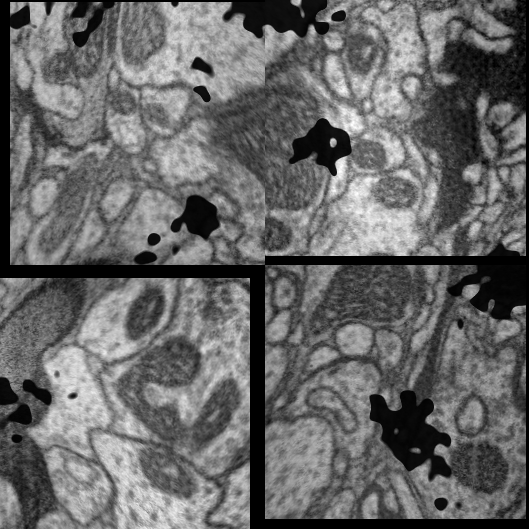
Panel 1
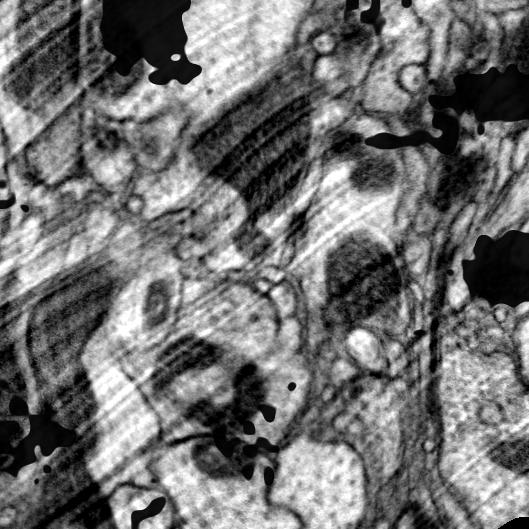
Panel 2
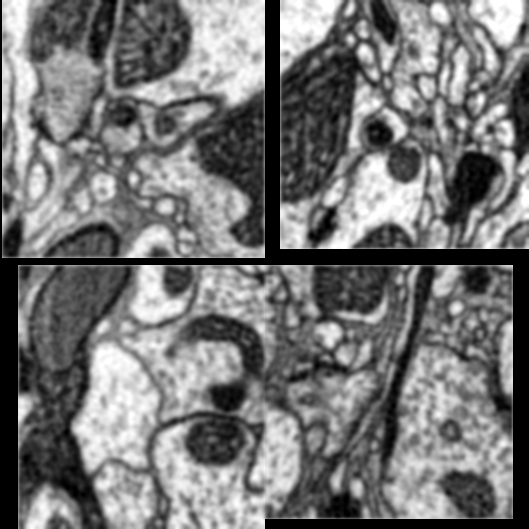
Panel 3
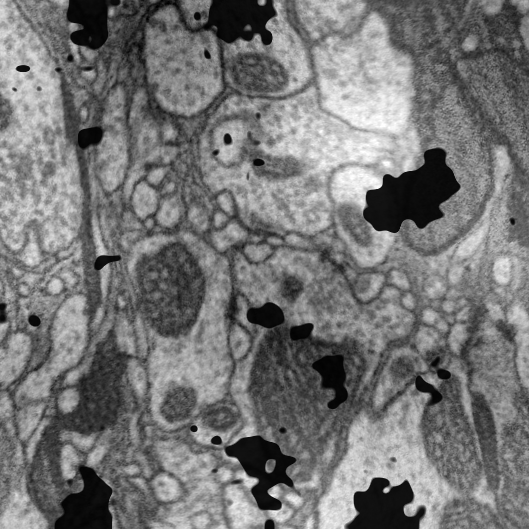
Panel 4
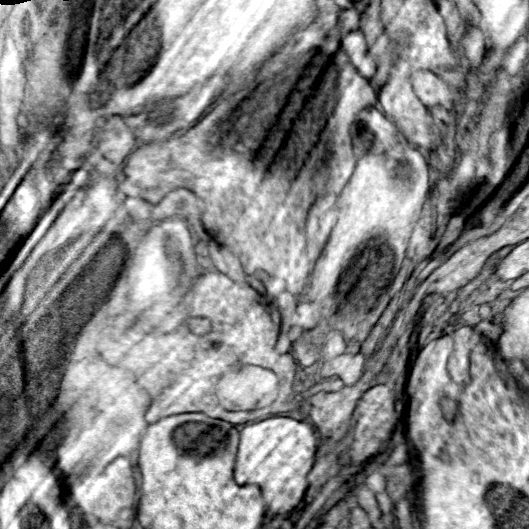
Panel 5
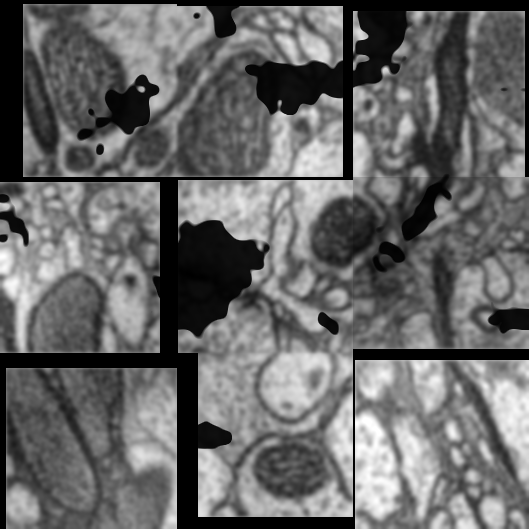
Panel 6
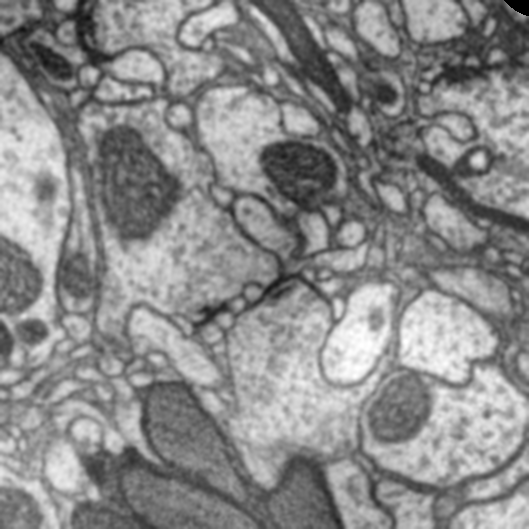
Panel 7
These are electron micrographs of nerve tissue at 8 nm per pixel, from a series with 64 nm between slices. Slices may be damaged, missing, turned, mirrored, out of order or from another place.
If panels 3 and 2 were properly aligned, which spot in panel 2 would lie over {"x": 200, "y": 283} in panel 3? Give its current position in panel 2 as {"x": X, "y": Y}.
{"x": 180, "y": 301}

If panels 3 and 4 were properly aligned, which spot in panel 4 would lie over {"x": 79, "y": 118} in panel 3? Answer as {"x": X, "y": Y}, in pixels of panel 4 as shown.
{"x": 469, "y": 340}

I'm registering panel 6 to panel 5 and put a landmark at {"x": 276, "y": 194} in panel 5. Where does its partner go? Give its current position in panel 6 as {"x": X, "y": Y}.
{"x": 239, "y": 213}

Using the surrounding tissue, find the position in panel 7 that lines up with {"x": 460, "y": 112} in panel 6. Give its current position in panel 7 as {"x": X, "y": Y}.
{"x": 294, "y": 13}

